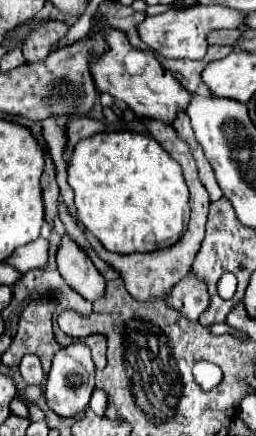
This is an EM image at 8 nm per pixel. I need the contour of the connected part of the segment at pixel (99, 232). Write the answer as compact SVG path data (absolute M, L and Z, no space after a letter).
M105 131L79 141L67 167L67 181L75 193L79 223L111 253L129 255L135 253L133 249L145 249L141 253L157 251L179 241L187 229L189 191L183 181L181 167L149 135L131 131Z

